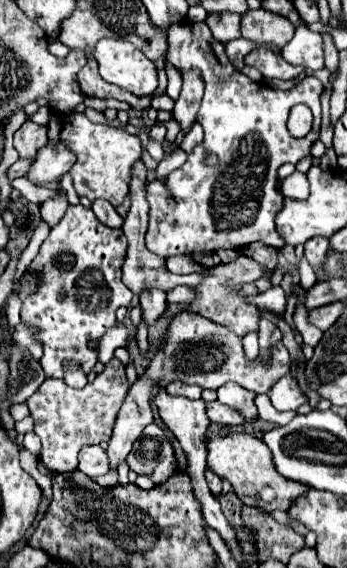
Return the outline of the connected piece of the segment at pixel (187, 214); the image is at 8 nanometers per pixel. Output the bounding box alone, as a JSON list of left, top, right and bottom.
[148,18,322,256]

